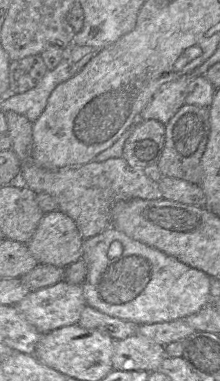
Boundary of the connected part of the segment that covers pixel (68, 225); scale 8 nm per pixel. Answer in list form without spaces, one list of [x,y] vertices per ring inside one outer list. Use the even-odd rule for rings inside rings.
[[[57,209],[44,213],[26,244],[38,264],[66,267],[81,259],[83,241],[75,222]]]

